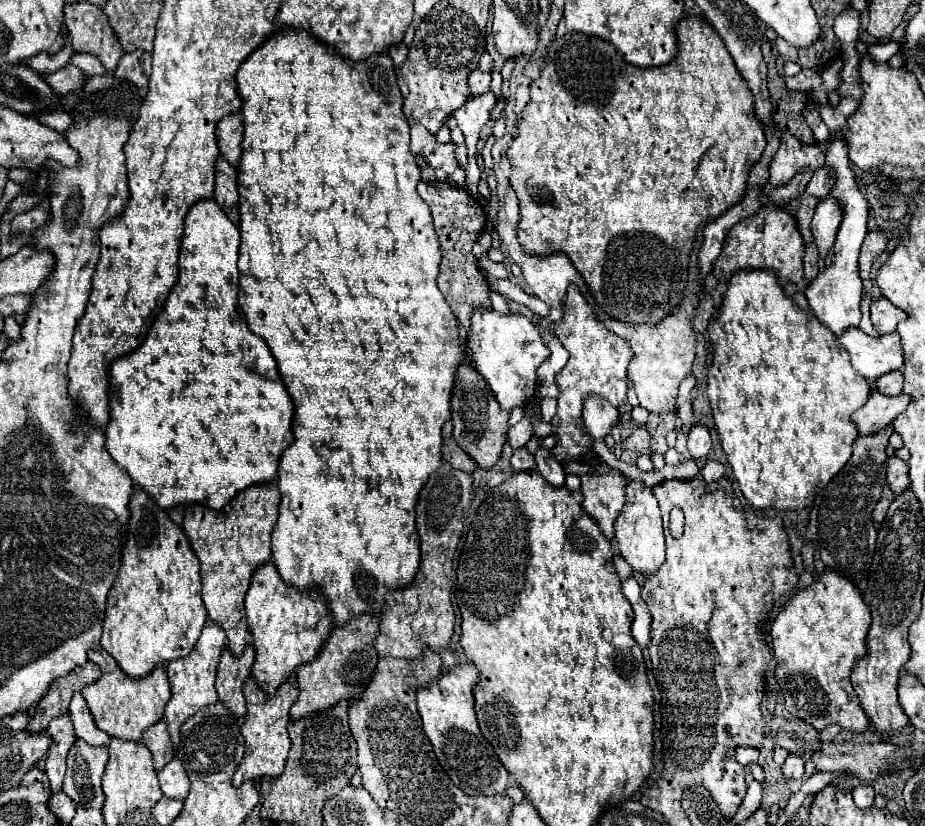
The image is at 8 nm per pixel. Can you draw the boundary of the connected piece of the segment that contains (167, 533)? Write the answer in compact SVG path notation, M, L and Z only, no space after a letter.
M143 490L131 496L129 540L119 576L107 598L101 646L131 678L145 678L157 664L187 656L207 622L201 600L199 560L183 530Z

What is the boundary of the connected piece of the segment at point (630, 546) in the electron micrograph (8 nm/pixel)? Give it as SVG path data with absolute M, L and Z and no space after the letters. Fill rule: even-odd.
M631 480L627 484L627 502L615 522L615 536L621 556L633 568L633 574L657 572L657 568L665 562L665 536L657 498L653 496L651 488L647 488L641 480Z

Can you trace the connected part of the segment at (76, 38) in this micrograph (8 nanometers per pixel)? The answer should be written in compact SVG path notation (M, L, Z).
M73 2L73 4L65 4L63 14L65 14L63 22L67 26L67 34L71 36L73 50L91 52L99 56L105 68L113 74L125 50L119 44L119 38L113 32L101 8L87 2Z

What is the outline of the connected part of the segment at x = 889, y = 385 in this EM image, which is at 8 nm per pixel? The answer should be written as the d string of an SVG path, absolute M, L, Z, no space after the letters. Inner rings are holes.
M887 372L877 380L877 390L889 396L897 396L903 388L903 374L901 372Z

